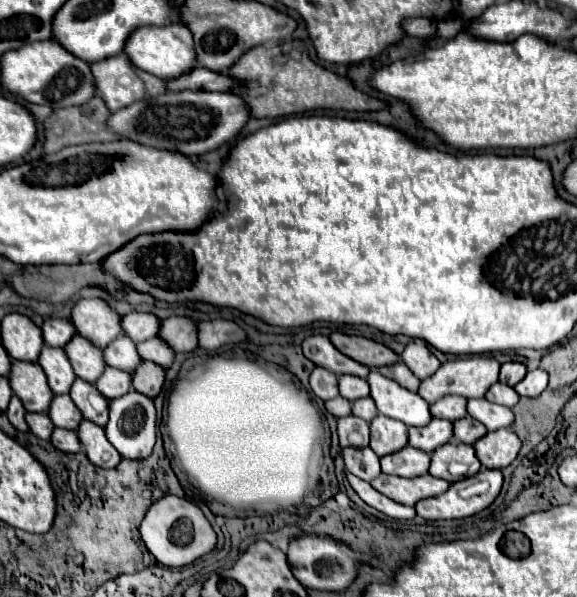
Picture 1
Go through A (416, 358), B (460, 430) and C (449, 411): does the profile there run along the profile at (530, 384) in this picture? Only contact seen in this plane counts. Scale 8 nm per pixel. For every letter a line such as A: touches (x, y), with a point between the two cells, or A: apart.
A: apart
B: apart
C: apart

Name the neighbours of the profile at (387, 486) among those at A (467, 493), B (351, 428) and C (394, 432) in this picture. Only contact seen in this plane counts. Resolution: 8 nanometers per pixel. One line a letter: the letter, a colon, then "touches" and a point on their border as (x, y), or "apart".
A: touches (432, 496)
B: apart
C: apart

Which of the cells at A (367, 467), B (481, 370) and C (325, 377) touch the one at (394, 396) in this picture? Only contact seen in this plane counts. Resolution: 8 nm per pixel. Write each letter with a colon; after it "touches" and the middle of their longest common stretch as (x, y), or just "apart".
A: apart
B: touches (423, 398)
C: apart

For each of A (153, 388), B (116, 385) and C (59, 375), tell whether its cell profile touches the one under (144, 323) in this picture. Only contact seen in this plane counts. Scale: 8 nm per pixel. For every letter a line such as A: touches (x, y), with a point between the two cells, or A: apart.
A: apart
B: apart
C: apart

